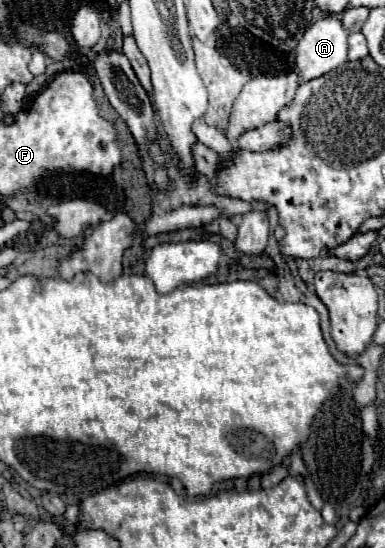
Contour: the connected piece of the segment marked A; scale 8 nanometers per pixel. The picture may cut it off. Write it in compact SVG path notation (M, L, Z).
M324 17L310 25L296 49L296 67L302 81L322 77L344 65L348 61L346 39L348 33L336 17Z

